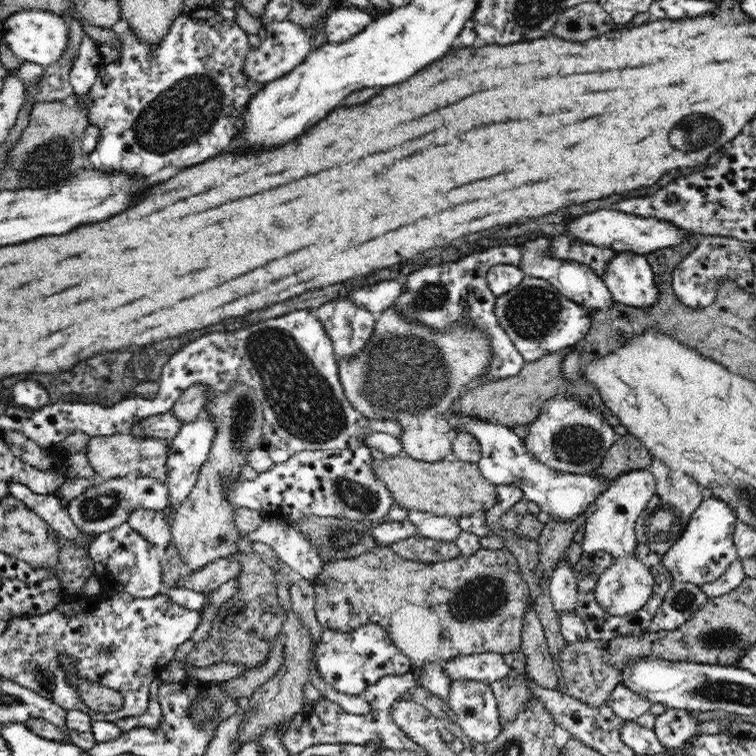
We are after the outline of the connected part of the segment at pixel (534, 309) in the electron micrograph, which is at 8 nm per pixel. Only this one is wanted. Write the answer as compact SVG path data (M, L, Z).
M525 276L512 290L496 299L494 315L525 362L537 362L545 355L575 346L591 328L593 313L570 301L544 278Z

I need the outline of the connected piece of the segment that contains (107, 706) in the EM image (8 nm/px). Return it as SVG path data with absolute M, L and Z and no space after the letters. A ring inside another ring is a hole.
M80 677L72 678L72 683L77 690L80 690L81 699L86 708L102 713L122 710L123 696L117 690L104 685L91 684L90 681Z

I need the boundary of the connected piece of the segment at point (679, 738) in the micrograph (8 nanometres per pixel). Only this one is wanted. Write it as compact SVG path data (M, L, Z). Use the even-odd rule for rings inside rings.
M668 709L658 715L653 728L657 739L666 747L678 747L687 743L700 729L696 721L686 709Z

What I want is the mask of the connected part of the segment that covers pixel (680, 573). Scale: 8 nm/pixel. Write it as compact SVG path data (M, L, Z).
M714 496L703 500L692 512L678 540L662 554L661 562L672 574L674 582L696 584L700 587L721 578L727 572L726 568L734 560L739 560L733 537L736 523L736 513L726 501L720 501Z

